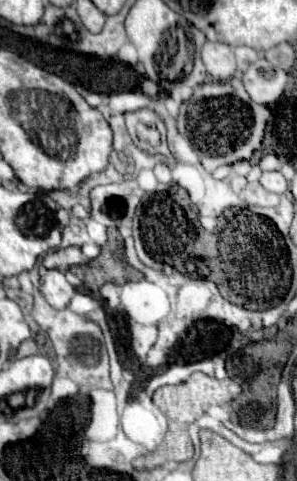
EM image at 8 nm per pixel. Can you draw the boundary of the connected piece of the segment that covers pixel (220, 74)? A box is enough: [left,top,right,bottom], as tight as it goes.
[202,41,236,81]

